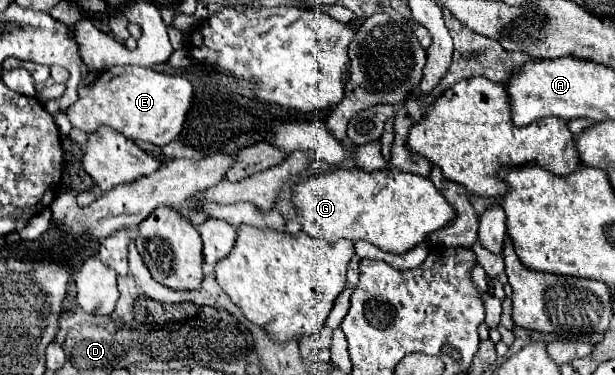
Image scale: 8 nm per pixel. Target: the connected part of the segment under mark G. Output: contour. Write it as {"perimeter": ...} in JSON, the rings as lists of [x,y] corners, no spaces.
{"perimeter":[[[335,168],[325,174],[307,176],[293,186],[291,202],[303,232],[325,240],[367,240],[393,254],[405,254],[423,242],[429,232],[443,228],[455,216],[429,178],[393,168],[375,172]]]}

